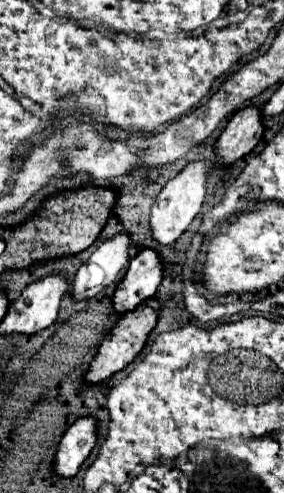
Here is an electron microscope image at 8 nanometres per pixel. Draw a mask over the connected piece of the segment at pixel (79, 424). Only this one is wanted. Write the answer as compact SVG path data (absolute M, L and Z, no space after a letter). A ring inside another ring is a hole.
M82 416L78 418L62 436L58 454L56 454L56 474L74 476L82 462L88 458L98 440L98 418Z

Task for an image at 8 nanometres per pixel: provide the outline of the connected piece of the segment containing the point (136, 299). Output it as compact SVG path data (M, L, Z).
M142 248L136 258L130 260L124 280L118 284L114 294L116 312L134 310L144 300L152 298L164 280L164 262L160 252Z

